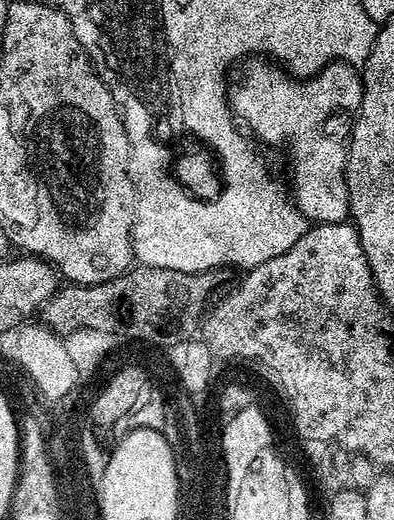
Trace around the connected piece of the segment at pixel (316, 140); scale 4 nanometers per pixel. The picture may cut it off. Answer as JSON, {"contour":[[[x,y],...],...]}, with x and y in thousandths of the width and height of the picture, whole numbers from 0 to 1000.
{"contour":[[[632,110],[609,123],[612,138],[602,154],[584,158],[576,167],[581,212],[599,235],[617,240],[645,269],[685,275],[693,283],[723,283],[734,296],[734,337],[744,342],[744,371],[739,383],[764,404],[766,417],[787,431],[873,429],[888,419],[886,365],[876,354],[876,302],[881,283],[873,273],[835,262],[825,235],[853,213],[901,217],[921,194],[921,144],[893,121],[848,117],[830,123],[805,144],[779,152],[756,152],[734,142],[721,127],[685,117],[673,110]]]}

